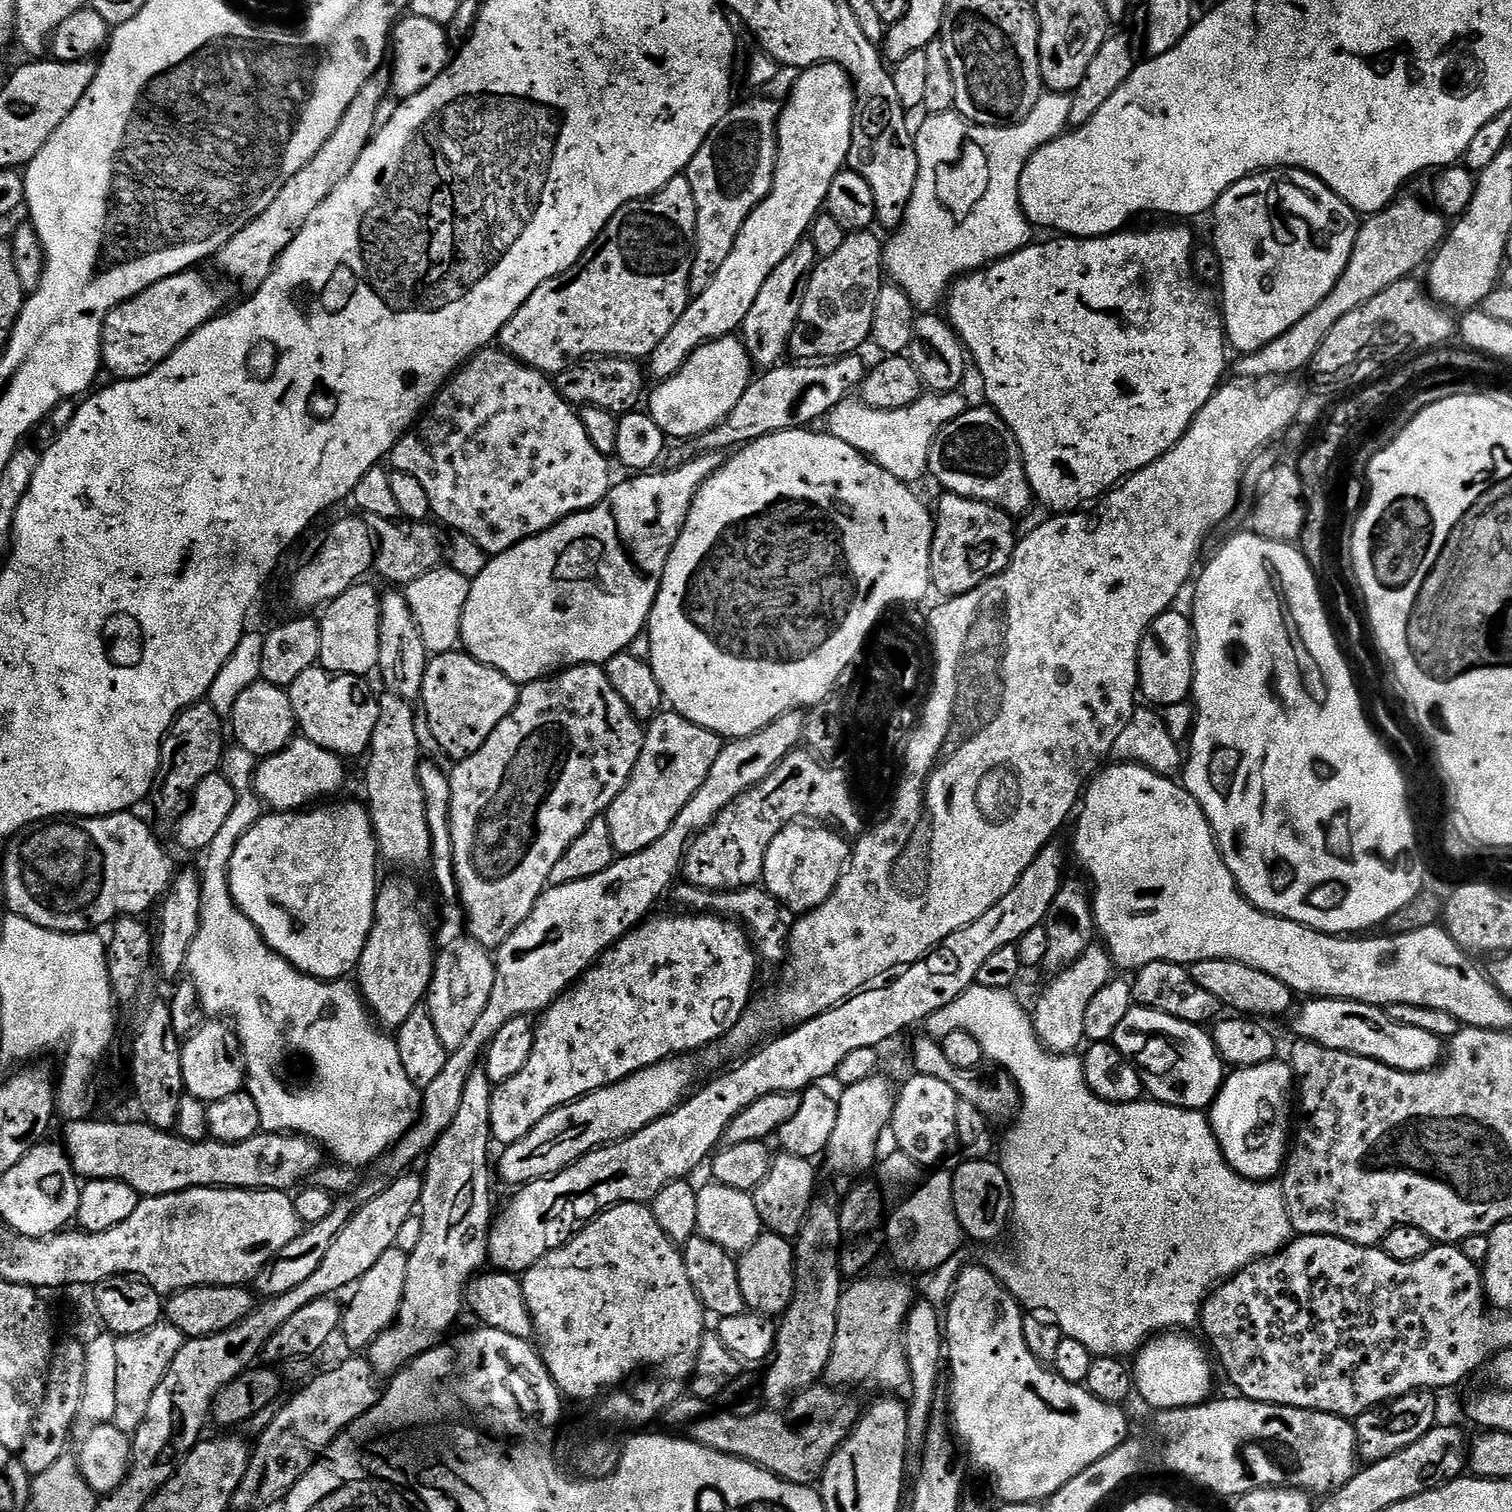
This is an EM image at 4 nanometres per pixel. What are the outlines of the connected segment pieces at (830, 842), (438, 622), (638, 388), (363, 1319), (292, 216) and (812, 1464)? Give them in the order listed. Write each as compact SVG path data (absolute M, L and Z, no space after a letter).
M820 822L788 824L778 830L778 834L774 834L774 842L770 842L766 850L763 887L789 913L814 911L822 906L822 902L826 902L826 898L830 898L830 894L834 894L844 869L848 866L850 844L847 842L849 843L839 831Z
M449 566L431 568L426 574L414 578L403 589L410 614L414 614L418 630L422 630L422 642L426 642L429 653L450 652L461 643L462 614L466 610L466 598L471 589L470 580Z
M597 356L571 364L555 377L560 397L573 406L588 405L613 414L624 414L635 409L645 395L644 372L635 359L627 356Z
M395 1247L386 1250L378 1258L377 1265L368 1270L355 1285L353 1298L341 1317L341 1333L347 1346L352 1350L363 1351L373 1343L397 1318L401 1308L402 1296L405 1293L406 1271L409 1266L408 1253Z
M381 70L370 77L362 86L362 90L358 90L354 102L346 106L346 114L342 114L338 130L334 130L334 134L326 138L322 150L318 150L318 154L314 154L314 158L310 158L310 162L306 162L306 166L298 170L298 174L294 174L294 178L290 178L290 182L286 182L282 190L278 190L278 198L274 198L274 202L266 206L266 210L258 214L258 218L254 218L254 222L238 230L238 234L234 234L230 242L220 247L214 257L214 263L226 275L240 276L240 284L245 288L245 293L255 292L262 286L262 282L266 282L266 278L270 278L280 255L286 250L286 246L290 246L290 242L294 242L302 226L306 226L310 214L314 214L314 210L322 206L330 190L334 190L334 186L338 186L338 182L342 182L342 178L346 178L346 174L354 170L354 162L362 158L362 150L366 150L366 146L372 141L381 119L380 103L389 92L390 76L387 71Z
M817 1382L811 1388L805 1388L804 1391L795 1393L787 1401L789 1404L785 1412L761 1410L749 1416L739 1416L736 1412L730 1412L723 1406L717 1406L711 1400L703 1400L697 1396L685 1394L664 1411L662 1420L663 1423L666 1422L672 1427L669 1429L683 1434L695 1444L702 1444L707 1448L714 1448L731 1456L740 1456L752 1464L757 1464L760 1468L765 1468L768 1472L773 1472L775 1476L789 1480L791 1484L811 1485L827 1468L830 1458L847 1440L848 1433L856 1427L862 1415L862 1407L860 1408L859 1402L844 1392L847 1391L836 1386L829 1386L824 1382Z

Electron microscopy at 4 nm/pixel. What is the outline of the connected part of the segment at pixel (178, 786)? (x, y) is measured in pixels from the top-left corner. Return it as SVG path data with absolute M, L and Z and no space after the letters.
M207 699L191 704L189 708L178 714L178 718L169 726L164 736L160 747L156 782L152 785L150 805L152 804L158 819L179 821L192 799L192 793L202 782L202 778L217 775L225 759L223 758L224 732L226 736L225 721Z

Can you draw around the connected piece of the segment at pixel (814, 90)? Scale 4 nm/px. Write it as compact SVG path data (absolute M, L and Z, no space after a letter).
M813 64L800 74L776 122L776 173L770 194L738 230L734 250L718 269L714 282L689 303L670 334L653 350L650 363L657 381L671 378L694 350L740 329L766 278L807 237L808 229L825 207L830 182L845 171L856 105L852 80L837 64Z

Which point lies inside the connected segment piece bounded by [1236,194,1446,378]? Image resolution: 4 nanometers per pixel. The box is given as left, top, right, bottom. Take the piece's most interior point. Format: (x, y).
(1405, 235)

